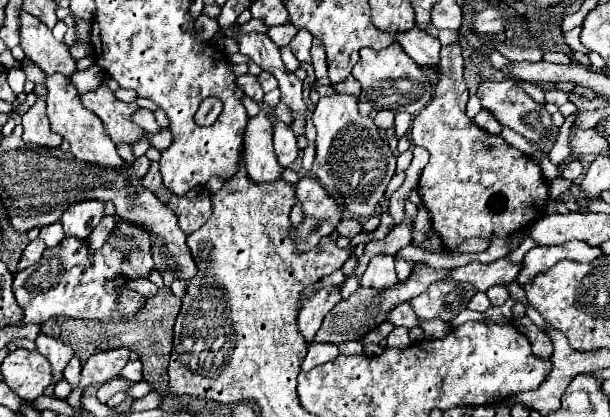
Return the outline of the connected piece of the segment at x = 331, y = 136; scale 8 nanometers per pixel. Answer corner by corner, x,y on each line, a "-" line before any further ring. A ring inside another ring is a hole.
331,94
319,98
313,124
317,128
317,158
311,174
343,198
345,210
359,222
371,218
383,196
383,190
395,174
395,154
389,150
387,140
373,124
371,116
361,116
357,108
359,98
353,94

